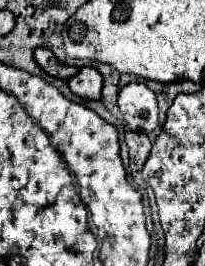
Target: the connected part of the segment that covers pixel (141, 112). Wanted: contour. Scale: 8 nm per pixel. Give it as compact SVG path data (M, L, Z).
M131 82L119 92L119 108L135 132L151 132L157 128L157 98L141 82Z

